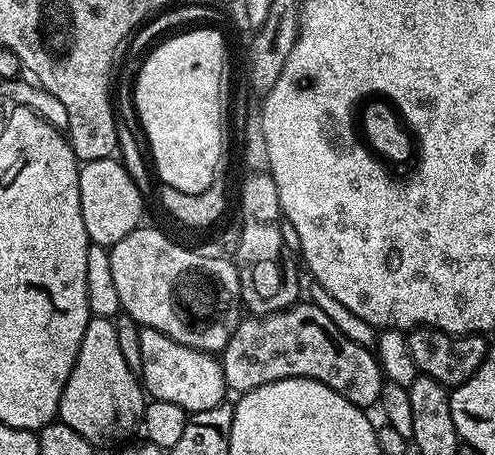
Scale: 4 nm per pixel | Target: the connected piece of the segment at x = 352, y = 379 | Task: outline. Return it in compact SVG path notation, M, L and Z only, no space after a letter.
M292 304L279 313L250 315L238 322L232 339L228 339L220 354L227 390L235 389L235 394L241 395L276 379L307 377L332 387L348 403L356 403L364 410L379 404L384 374L377 356L340 331L320 307L302 304Z

